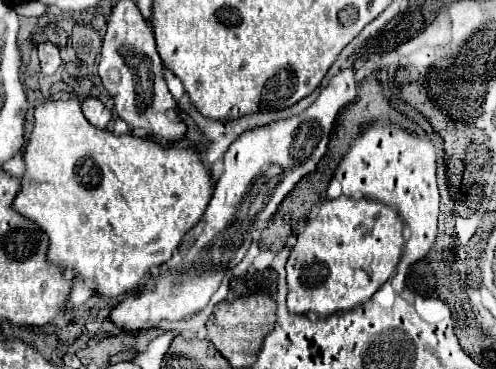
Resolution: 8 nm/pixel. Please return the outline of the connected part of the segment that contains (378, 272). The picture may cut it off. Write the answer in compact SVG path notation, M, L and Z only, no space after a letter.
M340 196L336 200L328 200L320 206L318 214L308 222L302 234L298 234L296 246L290 250L290 258L286 264L288 272L288 312L290 314L306 314L316 312L318 316L330 316L334 312L344 312L354 306L364 304L370 296L392 276L396 264L400 260L400 252L404 246L402 236L402 218L398 212L376 200L354 200L348 196Z

